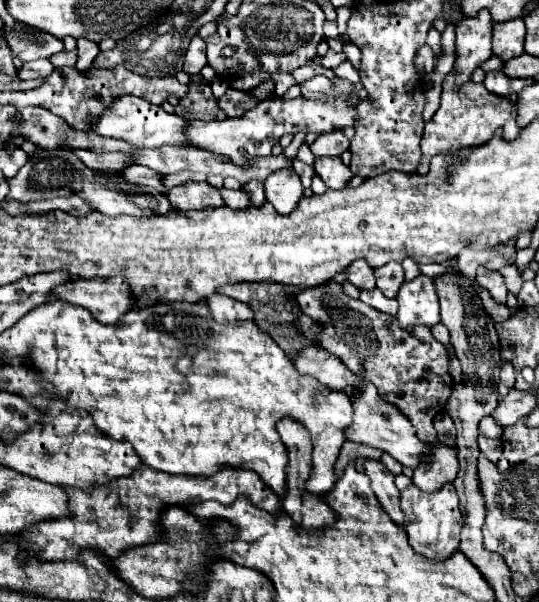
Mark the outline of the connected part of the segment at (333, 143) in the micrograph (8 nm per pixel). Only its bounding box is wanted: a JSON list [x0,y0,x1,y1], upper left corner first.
[310,132,350,156]

